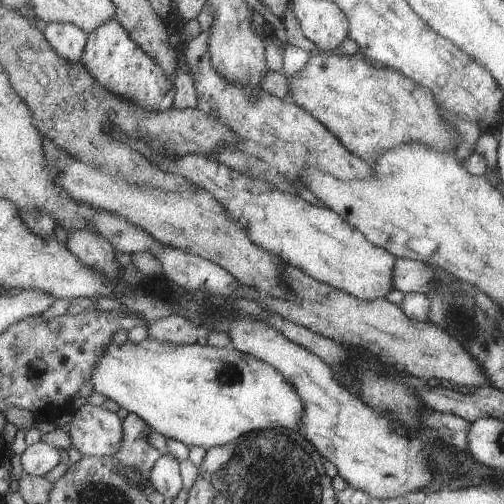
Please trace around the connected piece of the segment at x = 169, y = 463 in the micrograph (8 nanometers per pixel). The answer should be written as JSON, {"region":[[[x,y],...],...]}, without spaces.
{"region":[[[167,452],[151,469],[148,481],[165,500],[175,500],[183,488],[183,476],[179,464],[181,460]]]}

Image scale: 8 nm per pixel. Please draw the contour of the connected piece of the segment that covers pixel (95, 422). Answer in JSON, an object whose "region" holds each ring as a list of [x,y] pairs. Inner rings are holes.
{"region":[[[85,404],[73,412],[68,433],[82,455],[115,456],[125,440],[123,421],[101,405]]]}

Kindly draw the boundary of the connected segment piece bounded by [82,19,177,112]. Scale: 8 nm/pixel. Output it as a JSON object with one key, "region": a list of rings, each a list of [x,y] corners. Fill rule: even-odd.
{"region":[[[117,19],[109,20],[89,33],[82,63],[89,69],[91,76],[107,90],[127,98],[129,102],[139,104],[149,112],[165,112],[171,110],[175,104],[175,82],[149,53],[135,42],[134,37]]]}

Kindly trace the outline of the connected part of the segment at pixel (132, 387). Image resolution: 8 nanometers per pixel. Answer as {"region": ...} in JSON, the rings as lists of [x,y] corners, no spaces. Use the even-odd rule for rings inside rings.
{"region":[[[148,336],[138,344],[128,340],[119,346],[113,342],[97,360],[90,382],[97,392],[114,400],[128,413],[145,420],[153,431],[165,438],[181,441],[188,447],[202,446],[208,450],[259,430],[301,430],[302,400],[295,384],[286,380],[275,366],[241,352],[232,345],[221,348],[199,344],[175,346],[151,340]]]}

